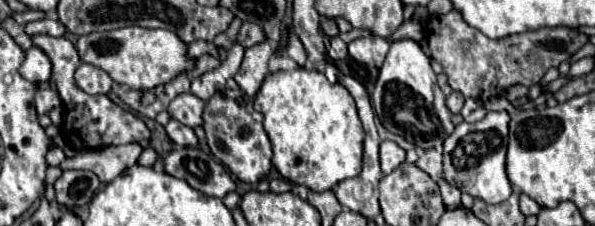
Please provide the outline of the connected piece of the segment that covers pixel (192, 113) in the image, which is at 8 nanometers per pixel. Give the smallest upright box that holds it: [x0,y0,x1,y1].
[167,93,205,127]

